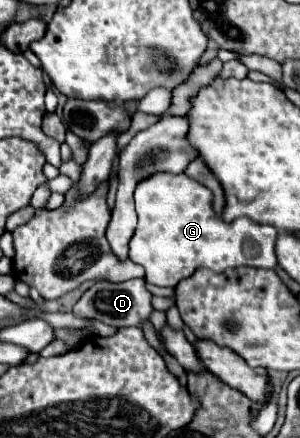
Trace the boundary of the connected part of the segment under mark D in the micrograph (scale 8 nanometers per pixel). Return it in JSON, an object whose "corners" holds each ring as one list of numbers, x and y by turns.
{"corners":[[130,279,124,283,112,283,112,281,96,281,74,305,74,315,84,317,84,319,98,319,106,325,114,327,140,327,142,321,146,321,152,313,150,305,150,291,146,289,144,279]]}

